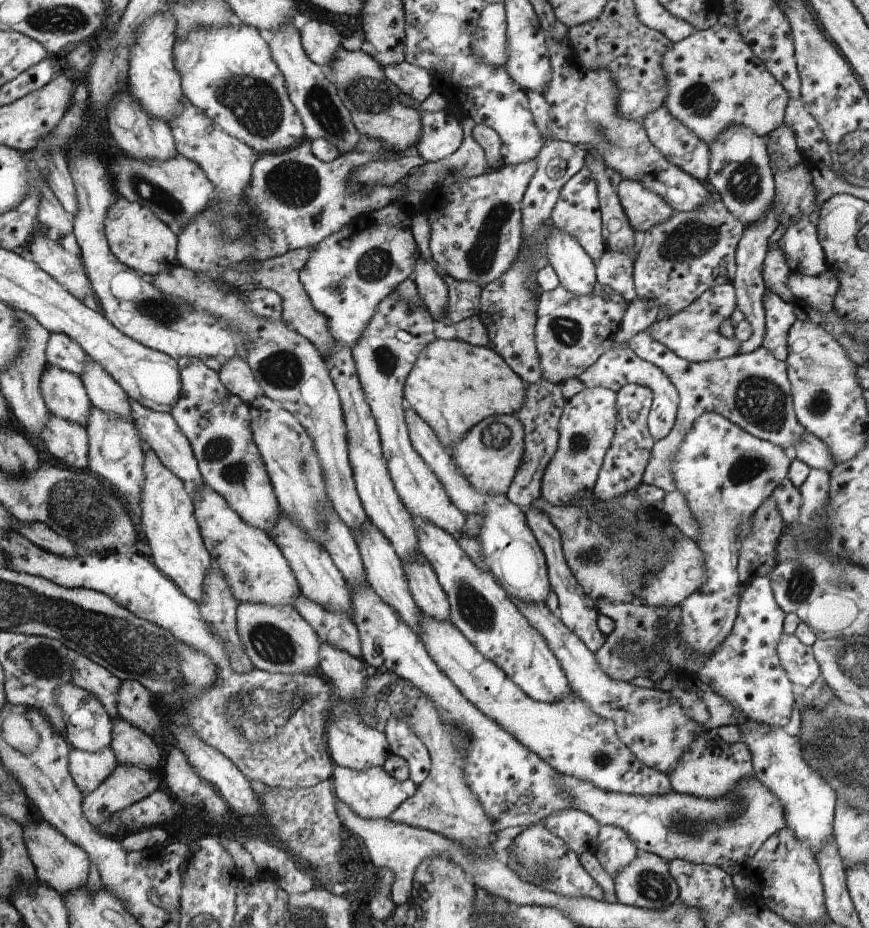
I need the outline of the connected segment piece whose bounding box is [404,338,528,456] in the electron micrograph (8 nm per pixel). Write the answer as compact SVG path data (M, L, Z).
M434 339L417 356L417 362L405 382L405 404L412 407L438 434L442 446L453 456L455 444L473 426L494 415L514 415L528 398L527 384L496 351L473 346L461 339Z

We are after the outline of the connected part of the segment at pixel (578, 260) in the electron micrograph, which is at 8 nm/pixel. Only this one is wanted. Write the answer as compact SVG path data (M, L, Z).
M554 226L552 228L547 240L547 253L560 285L577 295L591 295L596 284L596 272L590 254L572 235Z

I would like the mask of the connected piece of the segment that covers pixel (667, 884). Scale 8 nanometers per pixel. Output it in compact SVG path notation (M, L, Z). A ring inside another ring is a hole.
M638 851L632 864L616 873L613 880L617 902L625 905L660 910L680 897L680 887L669 870L669 862L656 853Z

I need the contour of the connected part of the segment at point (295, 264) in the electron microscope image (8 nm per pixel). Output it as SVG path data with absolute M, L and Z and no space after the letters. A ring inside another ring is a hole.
M312 246L296 248L296 250L289 250L286 254L281 254L277 257L254 261L245 271L228 269L223 271L221 276L226 284L240 294L250 289L272 289L281 294L284 299L283 311L281 312L282 320L302 336L310 339L310 342L314 343L320 353L327 357L331 351L331 344L334 342L334 338L330 335L327 327L328 320L313 307L310 297L306 294L302 283L299 281L299 271L307 262L310 251L312 251Z

